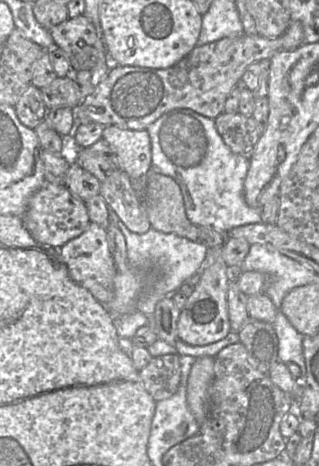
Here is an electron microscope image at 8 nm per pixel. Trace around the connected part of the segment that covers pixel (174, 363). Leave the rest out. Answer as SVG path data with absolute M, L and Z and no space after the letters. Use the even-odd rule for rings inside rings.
M178 354L156 356L139 371L145 390L156 402L170 399L177 392L181 381L179 358Z

